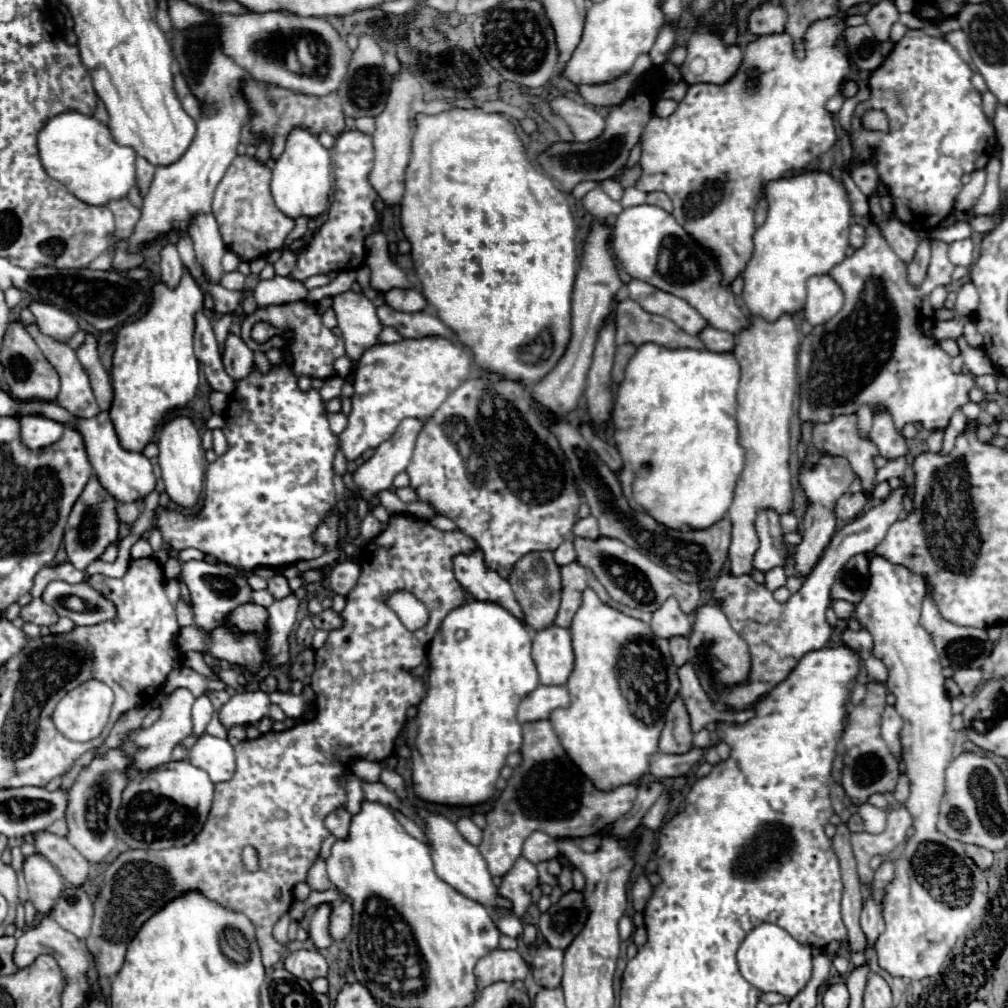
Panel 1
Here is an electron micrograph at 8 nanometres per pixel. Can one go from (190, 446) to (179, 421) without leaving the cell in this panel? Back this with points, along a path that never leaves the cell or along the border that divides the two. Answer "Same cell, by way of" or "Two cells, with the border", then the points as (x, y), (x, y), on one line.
Same cell, by way of (182, 445), (178, 430)

